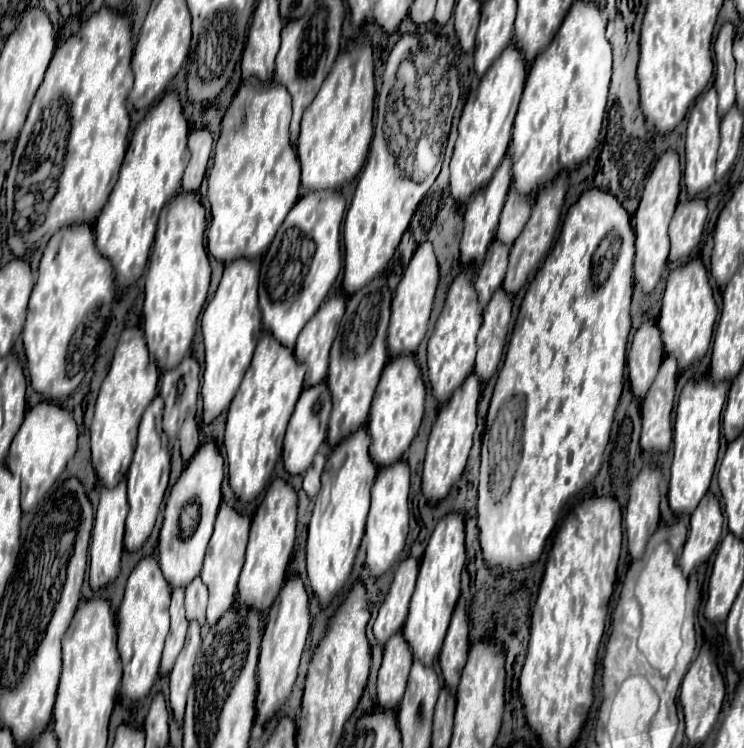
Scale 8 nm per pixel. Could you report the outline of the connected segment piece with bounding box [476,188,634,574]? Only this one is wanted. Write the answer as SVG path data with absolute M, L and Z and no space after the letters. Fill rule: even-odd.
M592 188L586 194L582 194L582 198L568 210L568 216L564 220L558 242L554 244L550 256L546 258L544 266L538 270L536 278L532 280L532 284L530 284L530 288L528 288L528 292L522 300L522 308L520 308L520 314L518 314L518 320L516 320L516 326L514 326L514 332L512 332L512 338L510 338L506 360L504 360L504 366L498 372L500 376L497 377L496 388L494 388L491 398L481 444L480 480L476 505L478 512L477 526L484 562L488 566L492 566L492 570L496 574L520 572L520 570L532 566L542 556L546 540L554 532L564 504L574 494L578 494L582 488L586 488L594 480L594 476L600 472L604 446L608 444L612 422L614 422L614 412L618 408L618 400L620 400L622 386L624 386L626 344L628 344L628 334L630 334L630 300L632 300L632 288L634 288L632 264L634 264L634 230L630 226L630 214L622 208L622 204L618 204L616 196L612 196L612 194L608 194L600 188ZM608 230L616 230L616 234L620 234L620 240L622 240L620 242L620 254L616 256L616 266L612 268L612 274L608 276L608 282L604 282L604 286L600 286L600 290L596 290L596 286L592 286L592 282L588 282L588 270L592 270L592 250L596 250L596 242L600 242L600 238L604 238L604 234L608 234ZM505 477L513 477L510 492L506 495L502 494ZM494 495L500 495L498 500L495 501Z

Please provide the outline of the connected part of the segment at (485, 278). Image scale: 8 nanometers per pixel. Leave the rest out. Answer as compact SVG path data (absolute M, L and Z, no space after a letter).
M494 240L492 246L488 248L486 260L478 272L476 282L474 282L482 310L488 306L492 294L498 288L502 288L502 280L504 280L504 274L508 268L508 252L510 252L510 248L498 240Z

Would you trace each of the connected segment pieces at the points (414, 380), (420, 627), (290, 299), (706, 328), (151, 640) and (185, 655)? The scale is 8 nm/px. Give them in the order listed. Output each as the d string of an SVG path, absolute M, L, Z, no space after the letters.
M410 354L392 358L382 372L382 378L372 402L370 418L368 418L368 436L372 440L370 454L380 468L390 466L392 462L398 462L402 454L408 450L408 446L412 444L424 416L424 398L426 398L426 386L414 358Z
M452 512L452 514L446 514L436 524L436 530L426 546L424 558L420 560L416 590L410 602L410 614L402 628L402 634L412 648L414 660L420 660L426 666L432 666L440 656L452 612L460 596L460 574L464 568L464 562L466 562L464 516L462 512Z
M308 192L308 194L304 194L304 196L296 202L296 206L290 210L290 214L288 214L286 222L282 224L282 228L280 228L278 236L274 238L274 242L272 242L270 250L268 250L268 252L266 252L266 256L262 258L262 272L260 272L260 310L262 310L262 324L264 324L264 328L266 328L266 330L268 330L268 332L278 340L278 342L282 342L284 346L288 346L290 350L294 350L294 346L296 346L296 338L298 338L300 330L306 326L306 322L312 318L312 314L316 314L316 310L318 310L316 302L320 302L320 306L322 306L322 302L326 300L326 294L330 292L332 284L336 282L336 278L338 278L338 274L340 274L340 270L342 270L340 224L342 224L342 218L344 218L344 198L342 198L338 192L328 192L328 194L324 196L324 200L320 200L318 196L322 196L322 192Z
M694 258L686 266L670 272L662 300L662 312L658 318L658 328L662 332L664 352L672 354L678 360L680 372L700 362L706 356L712 342L716 316L718 316L718 308L708 282L708 272L700 258Z
M156 556L142 558L128 578L126 594L118 610L118 642L120 642L118 652L124 668L120 696L132 710L140 708L140 704L150 694L154 680L158 678L164 640L170 628L170 614L168 614L170 594L172 588L164 580Z
M190 622L186 644L174 664L174 670L170 674L170 708L174 712L176 722L182 728L184 722L184 710L186 710L186 696L190 686L194 684L194 662L200 652L200 626L198 622Z

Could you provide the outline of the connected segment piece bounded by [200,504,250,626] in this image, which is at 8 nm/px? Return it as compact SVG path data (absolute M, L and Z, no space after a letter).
M222 504L218 518L216 518L216 526L214 526L214 534L206 552L206 560L204 560L204 568L202 568L202 582L208 586L210 590L210 600L208 600L208 626L214 626L220 616L232 608L234 604L234 594L236 594L236 582L244 564L244 550L248 544L248 528L250 528L250 518L238 514L236 508Z

